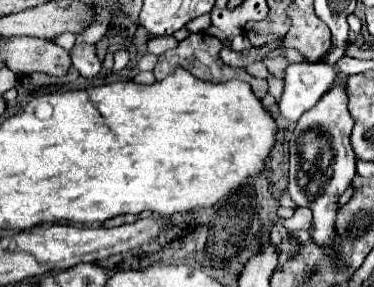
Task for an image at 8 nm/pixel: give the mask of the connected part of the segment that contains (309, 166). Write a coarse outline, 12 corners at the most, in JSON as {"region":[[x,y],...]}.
{"region":[[346,78],[290,136],[288,194],[330,250],[356,176]]}

